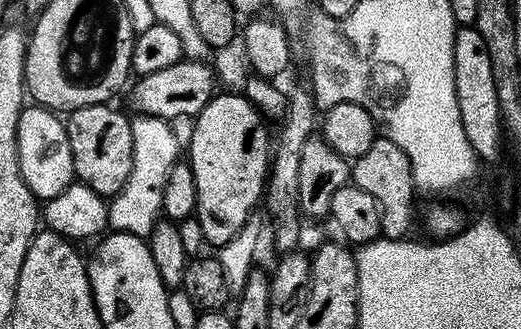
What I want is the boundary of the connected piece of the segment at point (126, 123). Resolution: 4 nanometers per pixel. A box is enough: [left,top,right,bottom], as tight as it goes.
[66,103,133,198]

